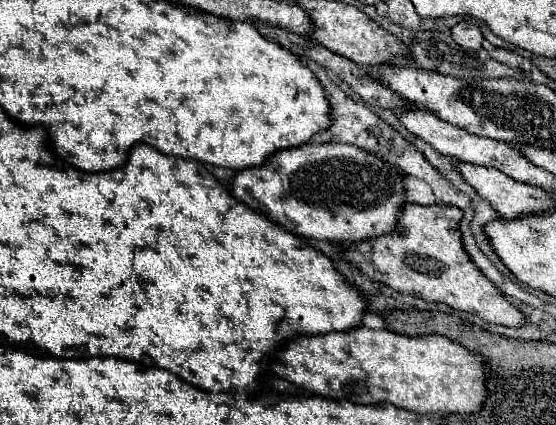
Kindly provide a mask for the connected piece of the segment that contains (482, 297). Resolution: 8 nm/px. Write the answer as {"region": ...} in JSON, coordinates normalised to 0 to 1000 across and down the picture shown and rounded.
{"region":[[[739,475],[725,480],[721,489],[725,494],[718,499],[714,532],[703,551],[631,569],[631,579],[617,579],[610,598],[621,612],[628,612],[635,626],[642,626],[671,664],[707,678],[710,687],[736,692],[736,696],[772,706],[772,711],[797,711],[818,729],[847,734],[883,762],[905,762],[905,767],[937,767],[941,762],[941,739],[901,696],[901,687],[851,626],[844,602],[836,598],[836,588],[829,579],[829,551],[822,541],[822,527],[829,518],[829,494],[818,494],[815,485],[793,485],[793,480],[757,485],[757,480],[739,480]]]}

